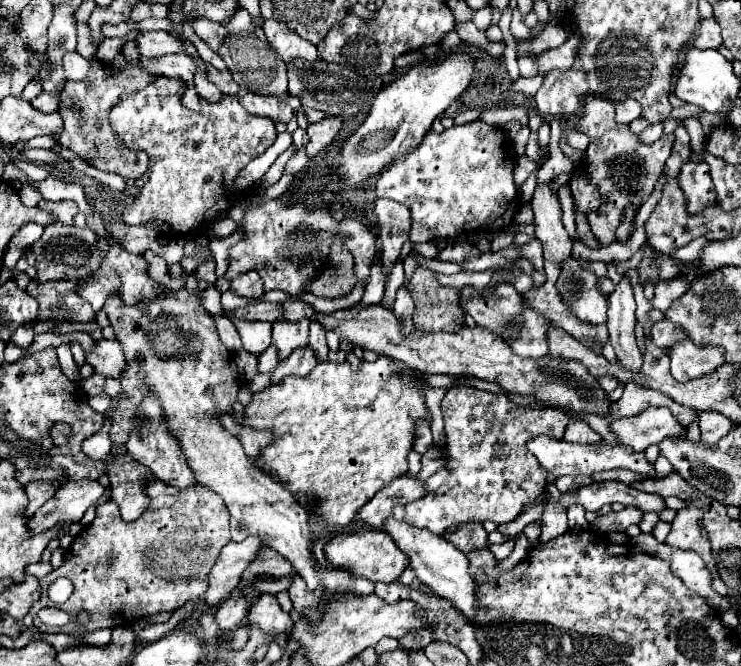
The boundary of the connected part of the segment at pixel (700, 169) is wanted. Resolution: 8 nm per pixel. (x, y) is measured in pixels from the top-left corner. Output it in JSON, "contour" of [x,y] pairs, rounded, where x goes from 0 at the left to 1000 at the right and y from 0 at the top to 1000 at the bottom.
{"contour":[[[924,245],[916,263],[916,278],[930,302],[930,320],[949,317],[954,308],[965,305],[965,287],[957,266],[957,248],[951,245]]]}

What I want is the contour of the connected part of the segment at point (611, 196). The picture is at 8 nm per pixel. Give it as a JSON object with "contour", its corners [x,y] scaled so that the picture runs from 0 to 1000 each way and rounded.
{"contour":[[[811,143],[789,146],[787,173],[781,176],[776,191],[795,206],[795,221],[789,224],[784,260],[792,272],[811,284],[811,293],[816,293],[816,308],[811,308],[811,320],[798,320],[795,338],[800,353],[806,353],[806,362],[811,368],[822,368],[833,362],[830,347],[833,332],[838,332],[838,314],[843,314],[843,308],[860,308],[862,314],[881,290],[889,266],[895,263],[895,251],[906,230],[911,203],[895,203],[879,218],[868,215],[857,200],[849,197],[849,188],[838,188],[830,182],[830,155],[814,149]]]}

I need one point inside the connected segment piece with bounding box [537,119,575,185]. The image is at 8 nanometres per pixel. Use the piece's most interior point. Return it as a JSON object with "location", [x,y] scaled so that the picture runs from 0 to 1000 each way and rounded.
{"location":[752,245]}

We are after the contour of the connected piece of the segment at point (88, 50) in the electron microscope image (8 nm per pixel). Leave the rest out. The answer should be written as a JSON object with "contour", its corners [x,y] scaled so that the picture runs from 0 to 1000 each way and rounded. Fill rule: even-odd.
{"contour":[[[104,32],[103,78],[121,90],[123,104],[112,122],[93,122],[88,137],[84,137],[85,155],[80,167],[86,182],[85,197],[82,197],[82,218],[88,224],[101,227],[109,239],[123,242],[123,248],[128,248],[136,257],[158,260],[158,263],[163,263],[169,269],[186,269],[198,255],[201,237],[193,227],[179,230],[179,227],[166,227],[163,221],[158,221],[155,206],[152,206],[150,191],[147,191],[147,164],[155,158],[161,143],[189,137],[212,114],[201,113],[190,104],[190,98],[185,92],[188,80],[182,74],[182,65],[177,65],[177,62],[166,71],[166,83],[174,92],[171,104],[161,104],[159,107],[139,93],[135,96],[130,84],[130,75],[131,65],[126,60],[117,36]],[[138,99],[142,99],[143,111],[138,110],[140,107]],[[144,110],[152,110],[152,113],[146,113]],[[94,147],[104,149],[101,161],[96,159]]]}

